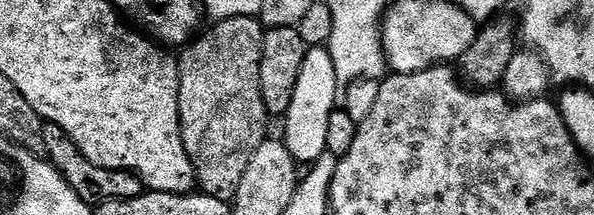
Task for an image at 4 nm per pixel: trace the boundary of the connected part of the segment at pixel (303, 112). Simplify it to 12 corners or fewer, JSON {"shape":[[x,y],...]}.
{"shape":[[329,47],[300,66],[284,143],[299,165],[326,152],[340,78]]}

